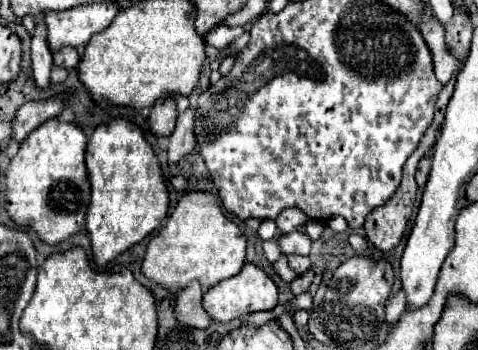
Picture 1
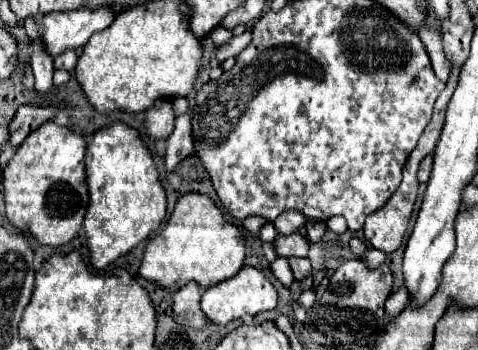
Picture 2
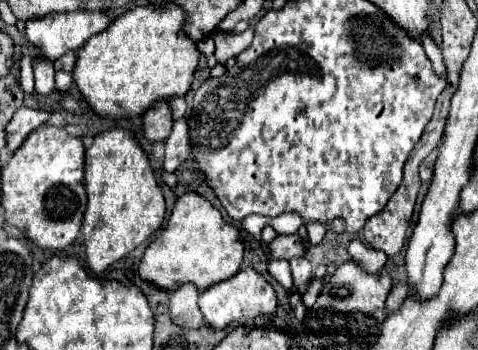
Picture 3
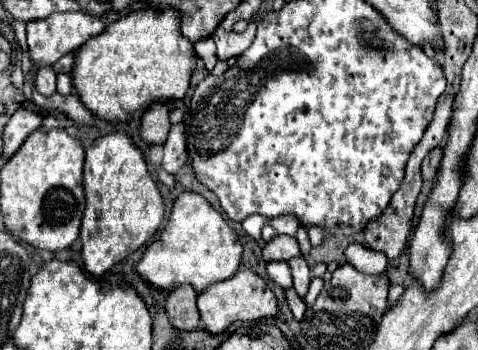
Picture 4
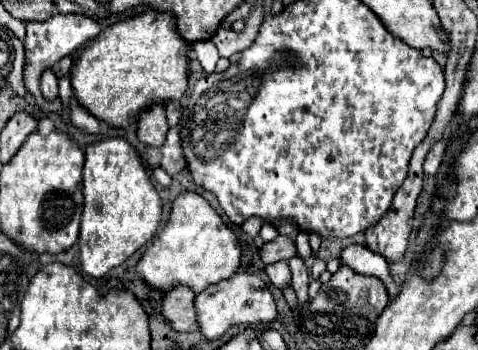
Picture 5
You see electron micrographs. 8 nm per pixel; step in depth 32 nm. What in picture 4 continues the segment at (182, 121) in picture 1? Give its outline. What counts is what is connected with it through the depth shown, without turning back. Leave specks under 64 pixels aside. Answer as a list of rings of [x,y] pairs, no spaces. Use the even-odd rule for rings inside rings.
[[[182,122],[174,124],[168,140],[164,142],[164,160],[162,160],[162,168],[170,174],[176,174],[184,162],[188,160],[188,146],[186,146],[186,126]]]

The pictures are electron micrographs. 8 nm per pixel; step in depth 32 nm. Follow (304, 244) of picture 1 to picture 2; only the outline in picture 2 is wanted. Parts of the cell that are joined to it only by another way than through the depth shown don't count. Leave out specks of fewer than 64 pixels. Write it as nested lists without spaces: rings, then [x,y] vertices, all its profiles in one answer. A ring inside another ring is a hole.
[[[294,232],[294,234],[280,234],[278,240],[274,240],[274,246],[276,246],[276,252],[278,256],[308,256],[308,250],[310,250],[310,240],[306,236],[302,236],[300,232]]]

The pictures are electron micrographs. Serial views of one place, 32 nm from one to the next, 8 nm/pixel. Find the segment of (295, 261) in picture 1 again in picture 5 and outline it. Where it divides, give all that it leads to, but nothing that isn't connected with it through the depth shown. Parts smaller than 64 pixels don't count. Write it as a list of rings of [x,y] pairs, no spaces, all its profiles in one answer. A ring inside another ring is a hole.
[[[302,258],[288,260],[288,266],[292,270],[292,288],[296,290],[298,302],[304,306],[308,302],[308,284],[310,284],[310,270],[306,268]]]

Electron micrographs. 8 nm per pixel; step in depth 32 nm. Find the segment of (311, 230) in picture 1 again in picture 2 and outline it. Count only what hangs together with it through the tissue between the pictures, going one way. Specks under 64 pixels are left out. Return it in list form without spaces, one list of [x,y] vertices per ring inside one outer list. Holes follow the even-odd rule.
[[[308,222],[305,226],[307,238],[311,243],[319,242],[327,229],[327,225],[324,222]]]

